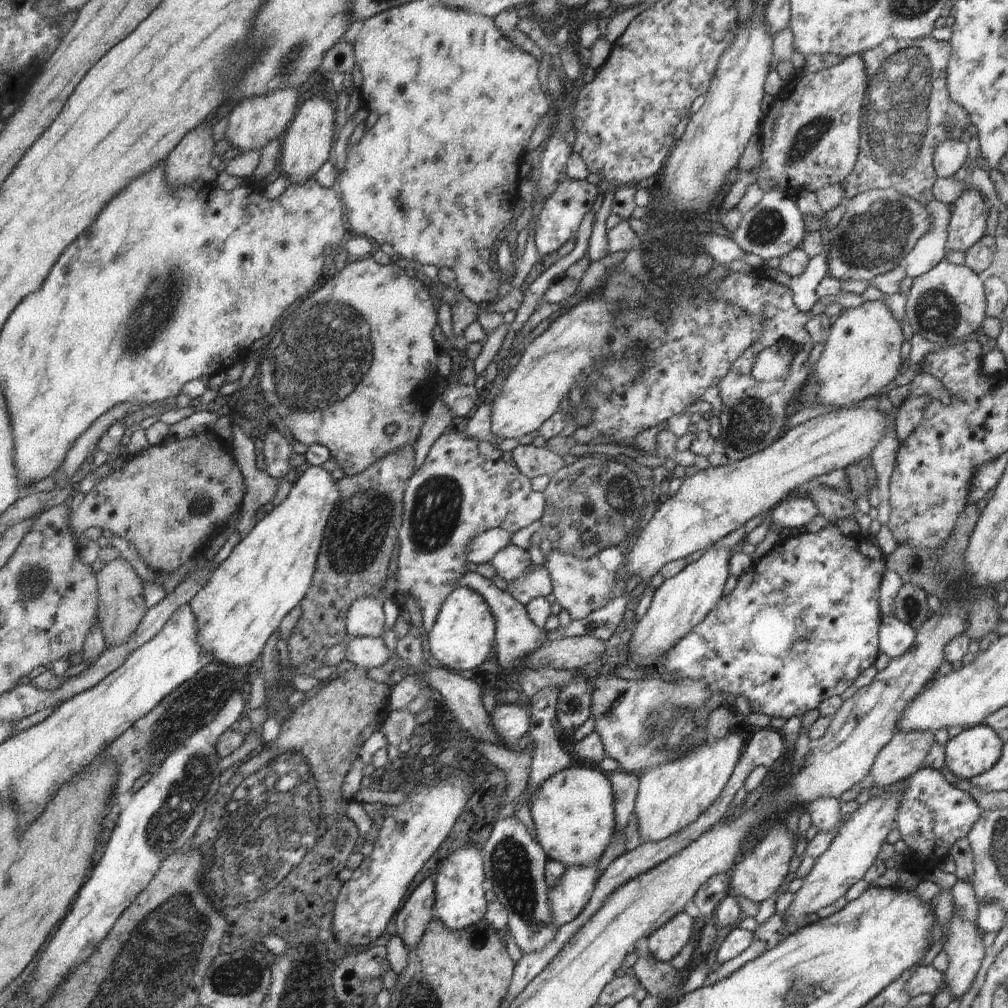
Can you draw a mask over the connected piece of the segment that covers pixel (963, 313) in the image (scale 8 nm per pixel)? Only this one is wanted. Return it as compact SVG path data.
M942 259L932 270L914 277L905 305L905 318L912 326L914 333L920 334L934 344L942 344L946 339L975 337L976 330L980 330L982 322L987 317L985 290L980 275L966 265L955 265Z

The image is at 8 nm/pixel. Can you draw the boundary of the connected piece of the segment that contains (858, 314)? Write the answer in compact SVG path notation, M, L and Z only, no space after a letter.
M883 298L877 301L867 301L862 306L840 313L833 319L829 331L830 335L825 348L811 368L811 375L809 374L802 386L794 410L818 406L818 404L828 404L828 406L836 406L838 409L852 409L852 406L858 404L860 400L866 400L869 396L878 397L878 392L900 374L903 359L900 357L900 348L902 348L904 337L900 322L886 308Z

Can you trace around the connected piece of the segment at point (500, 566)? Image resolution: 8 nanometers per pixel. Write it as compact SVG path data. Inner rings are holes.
M512 544L504 546L497 556L490 560L496 574L507 582L514 582L522 578L531 564L529 554Z

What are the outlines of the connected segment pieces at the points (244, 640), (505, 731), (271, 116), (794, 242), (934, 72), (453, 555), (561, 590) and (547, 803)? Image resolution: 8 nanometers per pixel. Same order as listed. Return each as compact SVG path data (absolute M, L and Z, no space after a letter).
M307 464L300 471L301 475L292 484L286 499L274 506L272 511L242 538L230 556L214 570L206 586L189 603L192 613L196 616L196 628L200 632L198 644L204 652L210 652L214 656L214 663L240 669L248 668L261 656L267 640L276 635L288 612L300 605L308 593L316 569L318 552L322 546L324 528L337 504L339 490L332 481L331 474L321 466Z
M528 701L520 704L496 704L493 711L488 712L488 720L494 728L494 732L510 746L515 753L518 750L518 740L528 733L530 727L530 707Z
M282 88L279 91L248 99L240 105L236 105L228 115L228 126L225 132L225 138L230 142L231 148L238 148L240 154L250 152L250 150L260 150L264 144L284 135L286 126L292 122L297 113L298 88Z
M773 190L766 192L760 203L744 213L738 227L729 233L744 253L751 252L767 262L770 258L781 259L792 250L800 248L808 232L804 215L798 209L795 198Z
M890 37L860 55L867 72L867 91L864 92L860 115L859 153L852 172L840 183L845 190L846 201L872 189L892 188L902 196L928 206L933 199L932 187L938 177L933 167L935 148L944 141L963 140L970 125L968 113L951 99L947 89L951 44L933 37L914 40Z
M444 432L434 442L422 465L416 467L407 480L403 494L403 513L398 540L398 586L420 608L424 629L430 633L444 600L457 588L458 580L467 574L464 554L468 542L491 529L514 533L527 528L545 515L543 493L532 488L531 480L524 476L513 462L502 459L502 451L488 441L469 439L465 432Z
M552 549L548 555L544 554L543 566L548 570L556 601L562 610L566 610L570 614L571 620L588 616L588 613L602 608L610 599L614 598L612 588L616 586L615 574L604 570L596 557L582 560L572 554Z
M568 767L544 780L530 800L537 842L547 859L570 866L590 866L608 848L615 828L612 784L600 768Z

